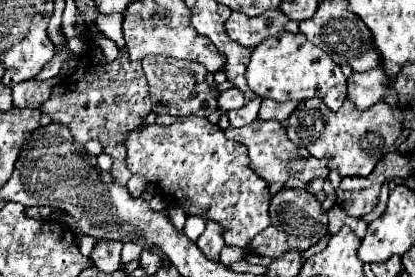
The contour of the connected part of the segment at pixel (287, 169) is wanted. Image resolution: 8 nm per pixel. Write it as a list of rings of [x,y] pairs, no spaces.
[[[255,119],[253,123],[249,123],[249,125],[241,127],[241,129],[229,127],[225,131],[225,135],[229,139],[233,139],[233,141],[243,143],[249,149],[249,167],[253,167],[253,171],[257,171],[257,175],[261,179],[265,179],[267,183],[275,183],[275,181],[285,183],[291,177],[309,183],[313,179],[327,179],[327,175],[329,175],[327,159],[315,159],[305,149],[291,143],[287,133],[285,133],[285,127],[279,121]]]

